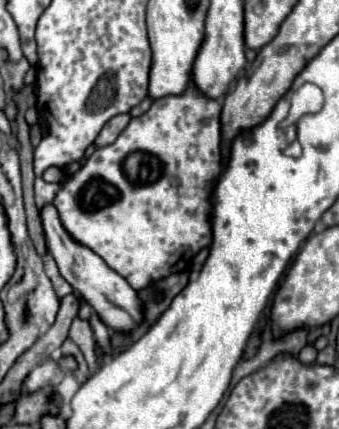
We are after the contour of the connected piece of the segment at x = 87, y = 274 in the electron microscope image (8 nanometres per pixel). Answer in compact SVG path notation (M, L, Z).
M52 202L42 206L40 218L42 218L48 250L50 250L52 258L56 260L64 280L100 314L100 318L104 320L106 326L110 326L112 330L122 330L122 332L136 330L142 324L140 300L138 300L136 290L118 272L114 272L98 254L94 254L90 248L76 242L68 234L68 230L62 226L60 214Z

